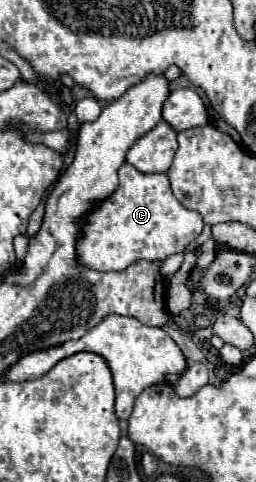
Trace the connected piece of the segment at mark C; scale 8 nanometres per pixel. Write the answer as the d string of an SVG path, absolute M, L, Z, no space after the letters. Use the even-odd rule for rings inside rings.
M124 164L118 172L118 190L98 204L78 240L78 260L94 270L124 270L136 260L166 260L176 252L186 252L200 236L204 222L198 212L182 208L174 198L166 174L142 174L134 166Z

